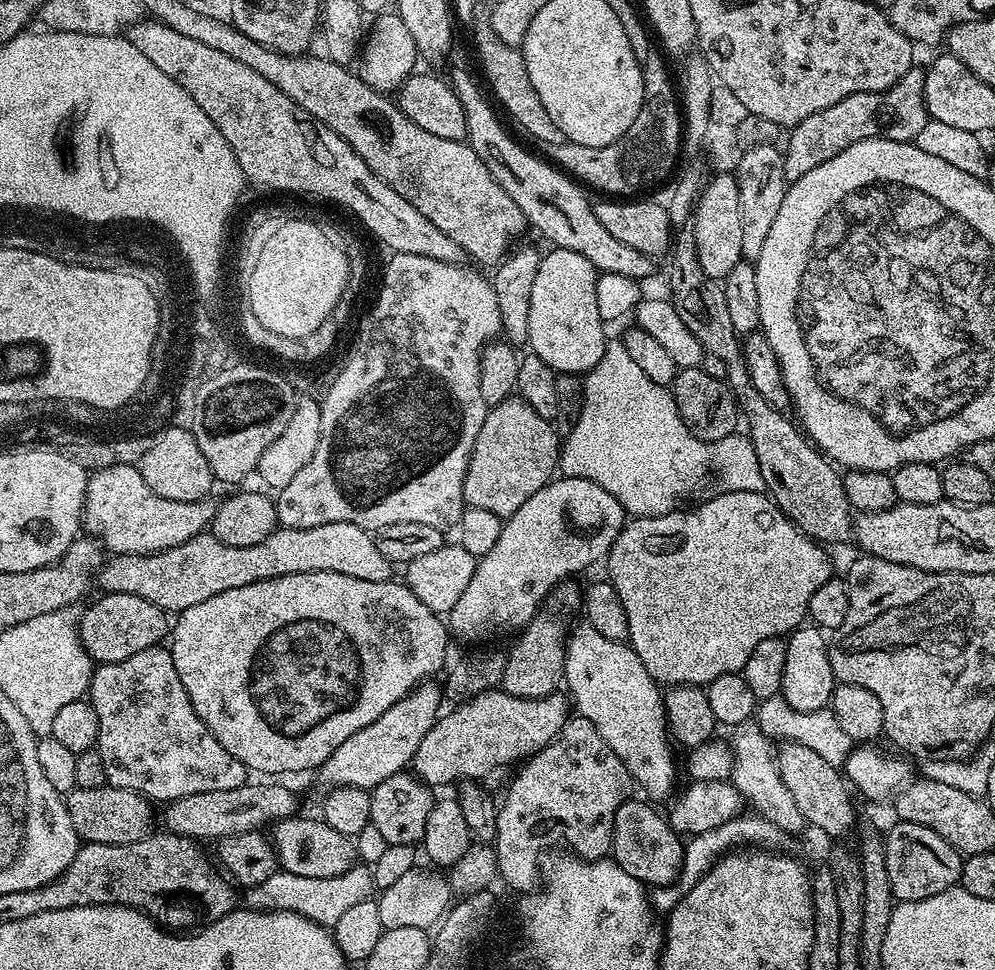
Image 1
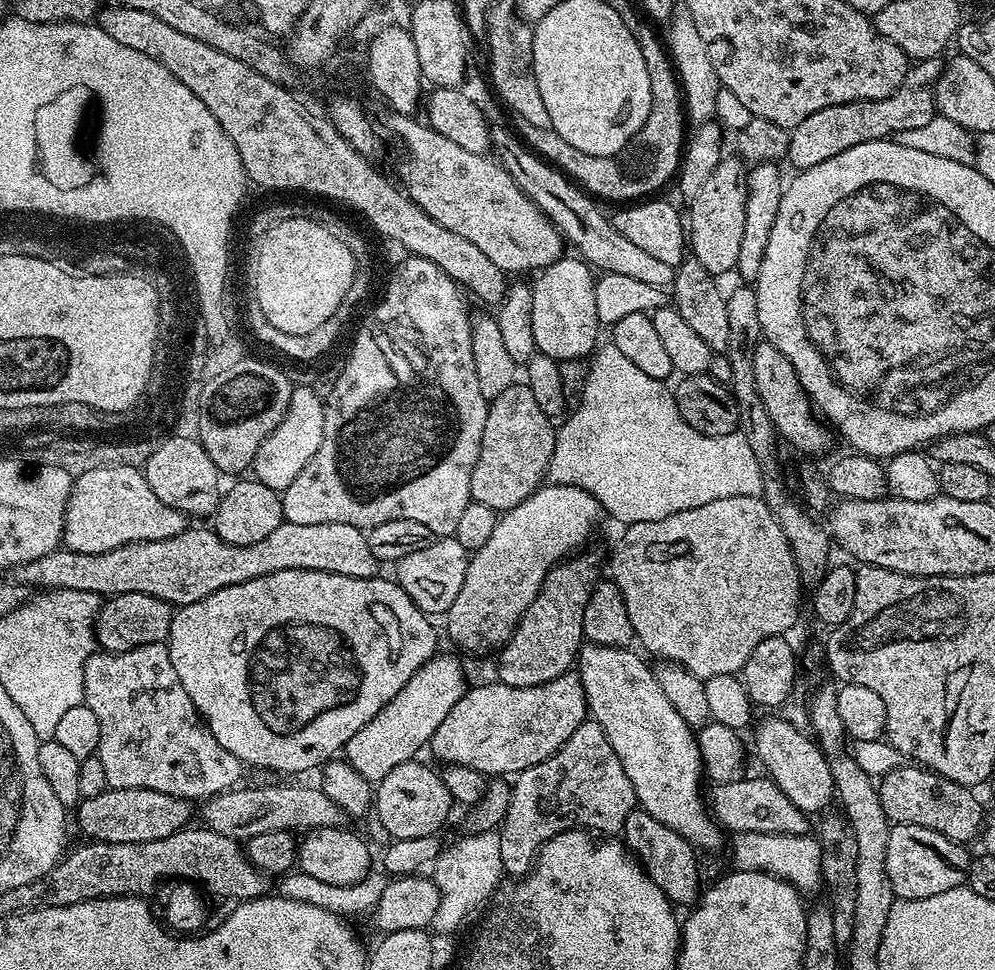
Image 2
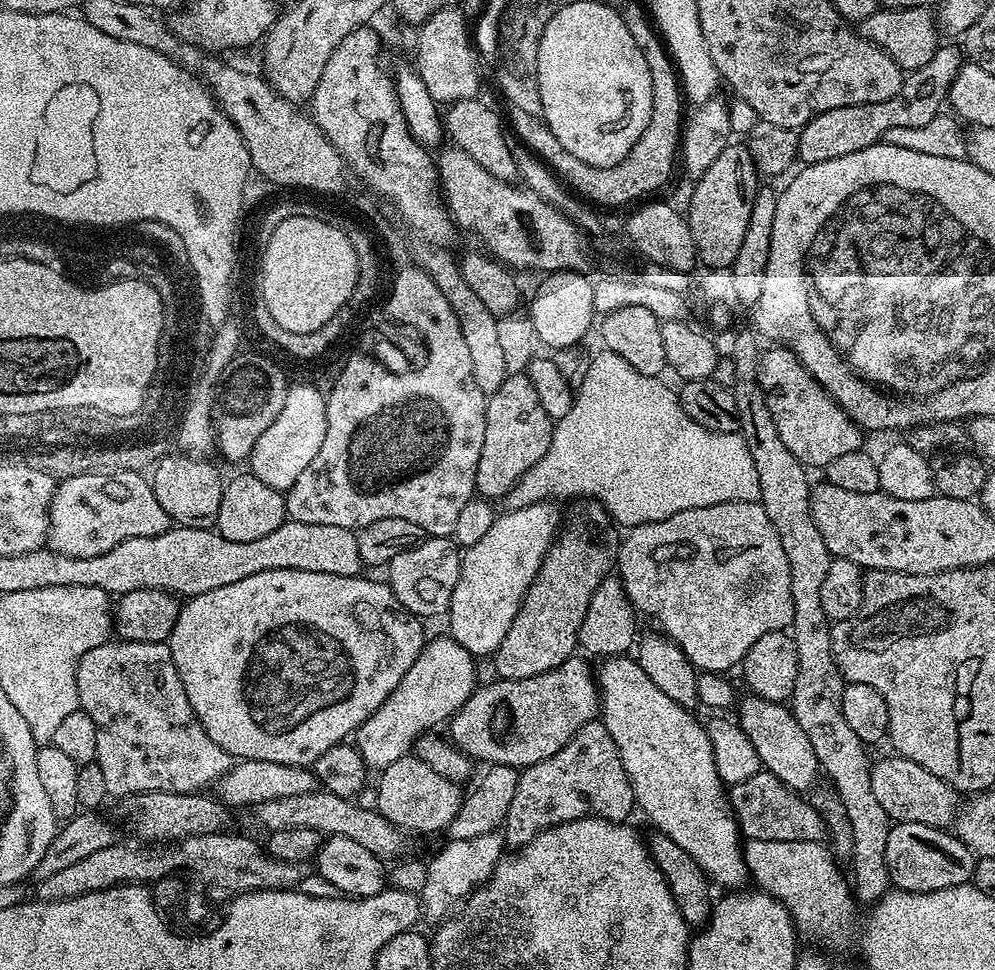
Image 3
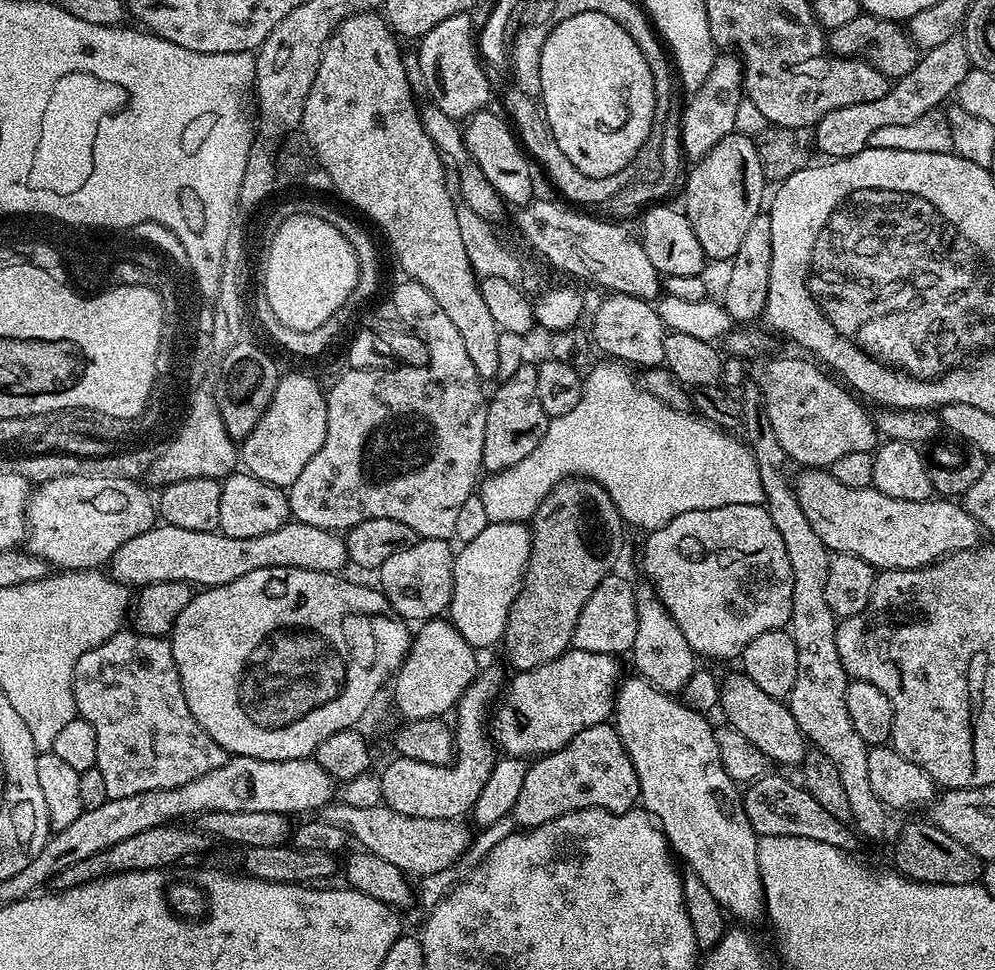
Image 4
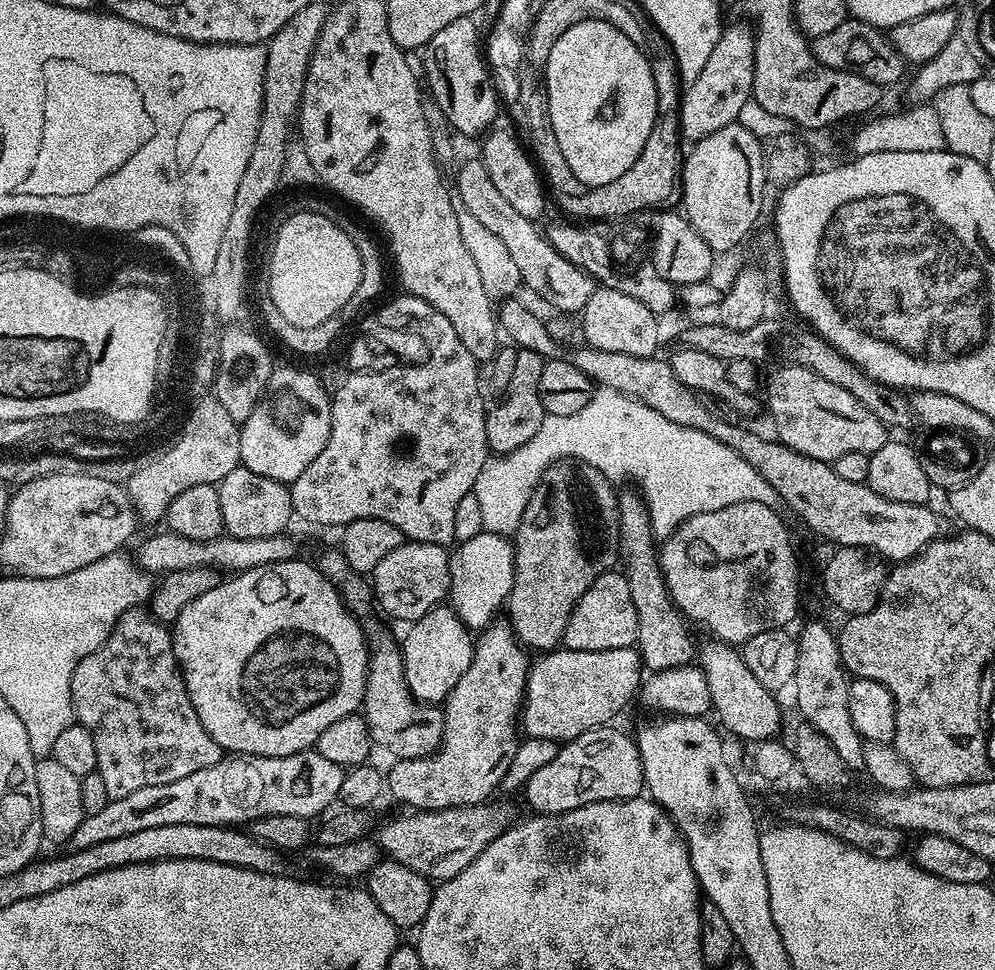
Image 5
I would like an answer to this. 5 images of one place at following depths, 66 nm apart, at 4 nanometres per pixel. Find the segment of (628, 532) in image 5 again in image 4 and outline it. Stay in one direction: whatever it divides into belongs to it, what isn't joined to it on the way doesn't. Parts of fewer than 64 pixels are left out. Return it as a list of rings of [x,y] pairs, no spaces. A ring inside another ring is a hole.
[[[647,582],[641,585],[636,588],[638,630],[634,634],[634,646],[630,659],[636,663],[635,671],[651,682],[659,692],[683,693],[691,676],[697,672],[698,657],[692,651],[690,642],[686,642],[682,630],[678,630],[678,622],[674,622],[666,606],[656,596],[655,587]]]

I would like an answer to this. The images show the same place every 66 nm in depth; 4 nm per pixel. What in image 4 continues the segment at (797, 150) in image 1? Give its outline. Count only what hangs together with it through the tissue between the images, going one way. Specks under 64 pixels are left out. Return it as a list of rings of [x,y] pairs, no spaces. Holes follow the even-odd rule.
[[[960,36],[946,38],[946,42],[942,42],[942,46],[927,49],[921,55],[920,61],[914,66],[914,70],[910,70],[910,74],[899,77],[882,98],[877,98],[875,102],[858,102],[858,106],[842,106],[842,110],[830,110],[830,114],[826,114],[826,118],[822,118],[814,125],[815,151],[819,155],[820,152],[824,155],[821,157],[833,160],[841,160],[847,156],[858,154],[868,147],[870,134],[884,129],[885,126],[907,126],[909,122],[914,122],[916,116],[939,109],[941,107],[940,103],[947,96],[949,99],[955,93],[956,88],[962,82],[962,78],[966,78],[966,74],[972,69],[970,56],[967,53],[967,47],[964,45],[963,39]]]

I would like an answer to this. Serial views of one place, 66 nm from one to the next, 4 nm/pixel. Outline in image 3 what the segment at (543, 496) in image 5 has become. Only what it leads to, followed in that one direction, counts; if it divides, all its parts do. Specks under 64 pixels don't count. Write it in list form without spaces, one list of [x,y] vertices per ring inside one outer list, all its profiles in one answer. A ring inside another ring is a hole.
[[[580,498],[573,504],[572,517],[567,517],[549,546],[506,638],[490,657],[499,679],[535,678],[577,655],[582,618],[586,618],[590,598],[594,598],[594,590],[598,590],[604,577],[617,567],[622,536],[616,533],[618,525],[612,515],[597,500]]]

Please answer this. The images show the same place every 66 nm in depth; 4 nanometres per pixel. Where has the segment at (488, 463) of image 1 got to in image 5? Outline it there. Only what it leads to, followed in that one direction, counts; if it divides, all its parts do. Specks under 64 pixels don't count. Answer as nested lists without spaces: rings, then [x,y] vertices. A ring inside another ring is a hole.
[[[521,348],[514,360],[514,374],[510,377],[508,389],[499,397],[500,404],[487,409],[486,438],[488,447],[493,453],[507,454],[517,452],[532,440],[541,435],[546,424],[546,413],[542,406],[542,398],[538,394],[538,382],[542,378],[542,370],[546,361],[534,350]]]

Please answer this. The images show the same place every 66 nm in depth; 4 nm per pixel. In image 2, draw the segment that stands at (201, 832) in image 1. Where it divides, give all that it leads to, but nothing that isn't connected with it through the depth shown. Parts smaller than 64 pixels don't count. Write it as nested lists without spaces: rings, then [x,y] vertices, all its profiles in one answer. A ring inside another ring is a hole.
[[[262,784],[258,788],[244,787],[230,788],[203,801],[203,827],[246,842],[254,838],[254,834],[270,834],[278,830],[303,834],[314,828],[335,828],[341,823],[340,808],[326,798],[319,786],[307,788],[304,784]]]

